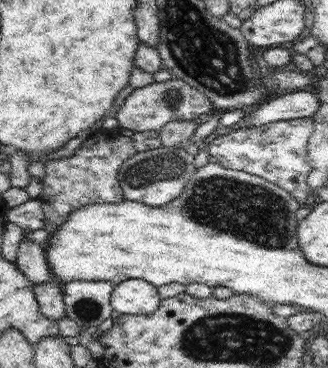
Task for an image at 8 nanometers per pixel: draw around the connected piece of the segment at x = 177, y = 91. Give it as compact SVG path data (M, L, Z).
M174 76L165 82L153 82L144 88L134 88L124 104L114 113L114 117L121 130L129 129L135 133L160 131L171 120L196 120L200 114L210 113L213 107L206 94Z

